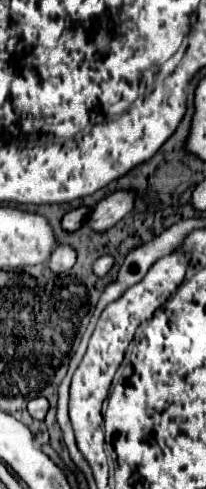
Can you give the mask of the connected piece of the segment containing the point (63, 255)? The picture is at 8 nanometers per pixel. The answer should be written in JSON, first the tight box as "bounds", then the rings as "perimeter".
{"bounds":[50,243,76,273],"perimeter":[[[68,243],[58,245],[50,257],[50,269],[54,273],[64,273],[76,263],[76,249]]]}

